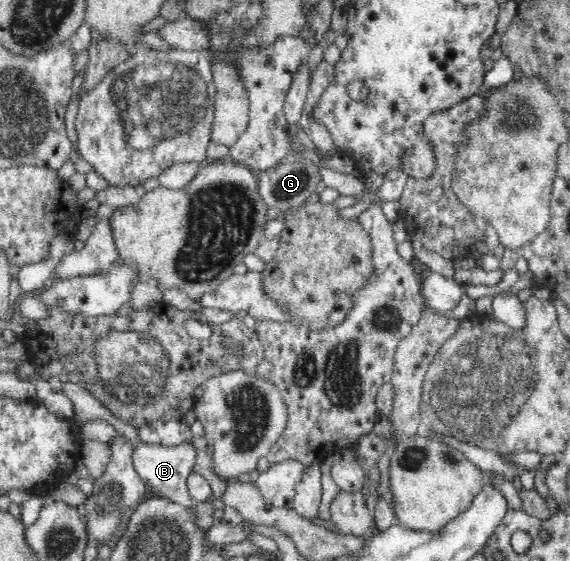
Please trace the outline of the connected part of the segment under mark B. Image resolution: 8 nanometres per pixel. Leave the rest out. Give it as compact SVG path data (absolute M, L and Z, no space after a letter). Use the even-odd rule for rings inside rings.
M140 442L134 445L134 449L131 451L131 466L139 475L141 482L148 488L149 495L161 496L175 504L187 506L191 514L195 513L198 502L191 498L186 485L186 478L192 472L195 462L196 452L191 442L185 442L181 446L163 446Z

